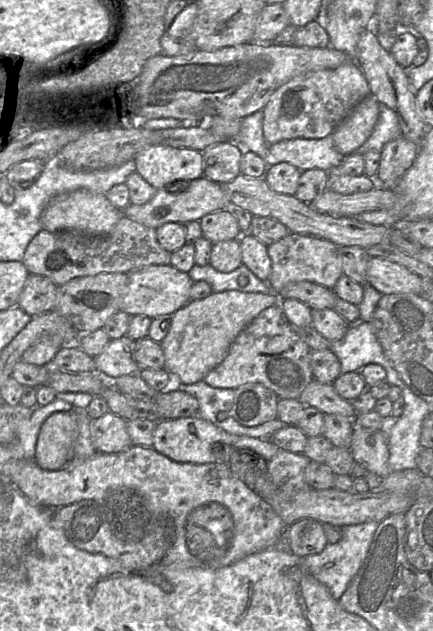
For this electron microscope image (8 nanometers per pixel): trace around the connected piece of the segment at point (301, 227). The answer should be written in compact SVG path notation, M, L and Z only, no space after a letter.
M239 174L221 186L232 204L248 210L253 216L275 218L292 233L325 239L337 246L359 246L365 249L379 243L389 243L390 229L393 226L373 225L357 217L333 217L319 213L310 204L298 200L295 195L274 191L265 178L252 178Z

